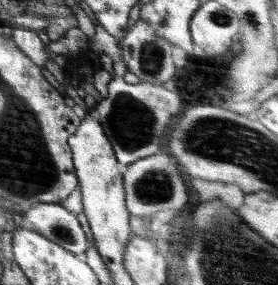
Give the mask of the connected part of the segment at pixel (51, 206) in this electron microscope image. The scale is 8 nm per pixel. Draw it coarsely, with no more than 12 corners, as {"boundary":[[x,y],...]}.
{"boundary":[[62,203],[33,206],[20,221],[79,255],[90,243]]}

